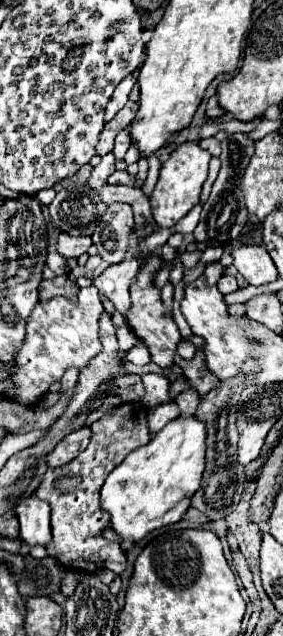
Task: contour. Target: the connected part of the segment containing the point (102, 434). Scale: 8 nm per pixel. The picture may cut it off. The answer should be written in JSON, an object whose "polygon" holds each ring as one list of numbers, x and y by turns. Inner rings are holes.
{"polygon":[[120,405,116,411,92,423,90,429,92,439,86,451,82,451,68,465,48,469,40,489,35,491,38,498,48,501,52,507,52,541,46,545,46,551,66,569,76,569,82,573,110,569,114,573,122,573,126,567,126,557,120,543,112,543,102,537,102,529,110,525,110,517,100,507,100,487,110,471,120,465,128,453,152,439,146,425,146,407]]}

